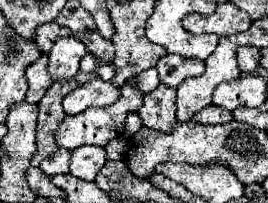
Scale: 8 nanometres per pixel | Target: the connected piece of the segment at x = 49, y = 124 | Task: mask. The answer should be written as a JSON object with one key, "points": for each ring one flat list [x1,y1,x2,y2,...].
{"points":[[77,73,73,81,69,83,53,83,43,99,37,103,39,107,39,117,37,117,37,153,31,159,33,167,39,167,39,163,53,155,59,147,55,143,55,131,59,127,59,121,63,121,65,111,63,111,63,97,69,95,73,89,81,87,83,83,91,81,89,73]]}

